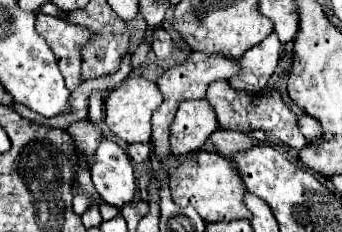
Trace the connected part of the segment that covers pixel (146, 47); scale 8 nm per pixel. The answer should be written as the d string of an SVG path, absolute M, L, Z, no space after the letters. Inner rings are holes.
M144 42L143 45L136 49L132 59L132 71L135 71L137 68L141 68L143 66L150 50L151 46L147 42Z

